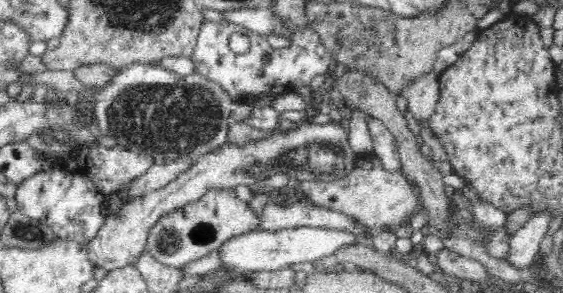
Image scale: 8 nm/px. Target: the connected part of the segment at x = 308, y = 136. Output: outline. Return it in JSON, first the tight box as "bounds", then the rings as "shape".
{"bounds":[89,120,362,272],"shape":[[[304,120],[299,121],[292,127],[292,131],[288,133],[274,132],[270,137],[262,140],[248,140],[241,144],[224,143],[219,148],[213,149],[211,152],[197,156],[193,164],[180,172],[172,181],[163,185],[158,191],[150,192],[148,195],[135,198],[130,202],[124,202],[124,205],[114,213],[106,202],[103,208],[103,222],[96,232],[94,239],[90,241],[89,247],[90,260],[95,268],[103,268],[107,272],[112,269],[120,269],[130,263],[134,263],[146,252],[148,237],[150,231],[158,225],[158,221],[168,213],[174,213],[178,209],[184,209],[190,203],[198,203],[202,197],[206,196],[208,191],[212,189],[236,189],[238,185],[254,185],[260,184],[268,177],[274,177],[278,173],[292,173],[297,175],[304,181],[340,181],[342,177],[348,177],[354,171],[354,163],[360,159],[362,155],[354,152],[350,146],[350,128],[345,123],[329,122],[324,125],[304,125]]]}

